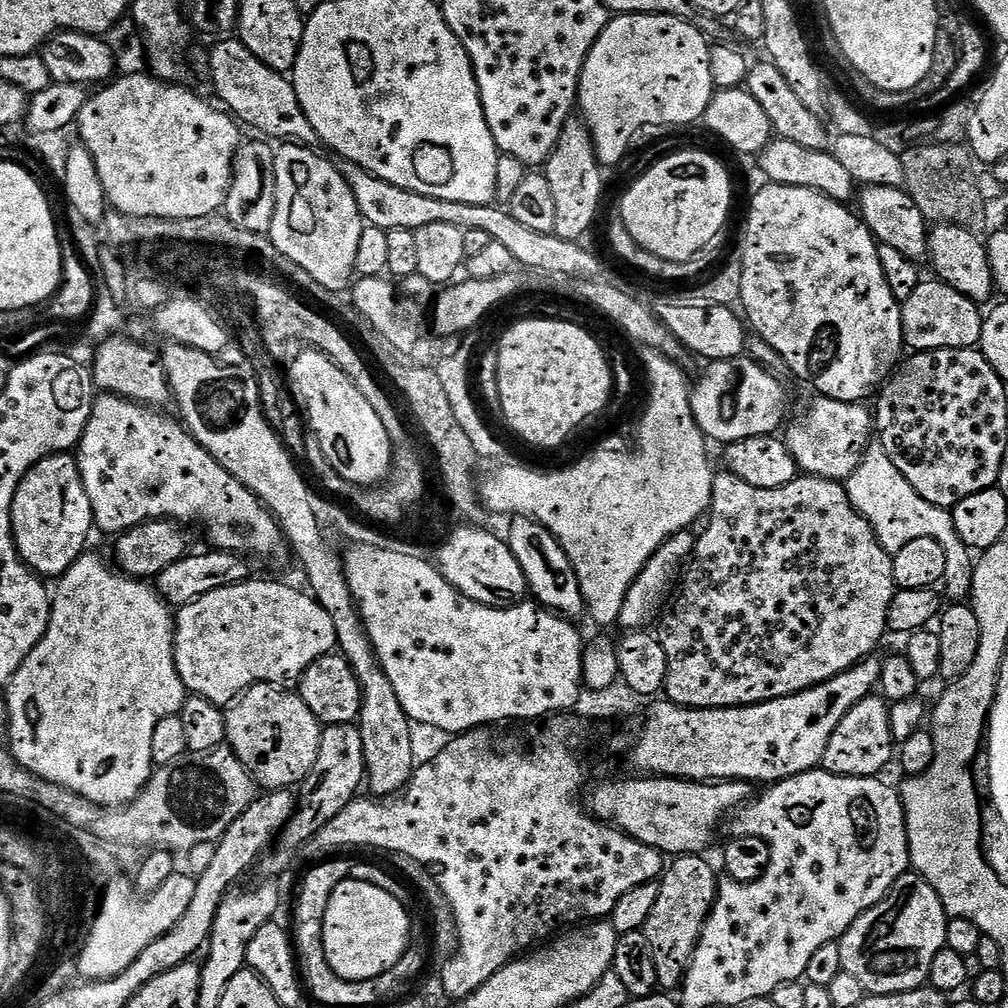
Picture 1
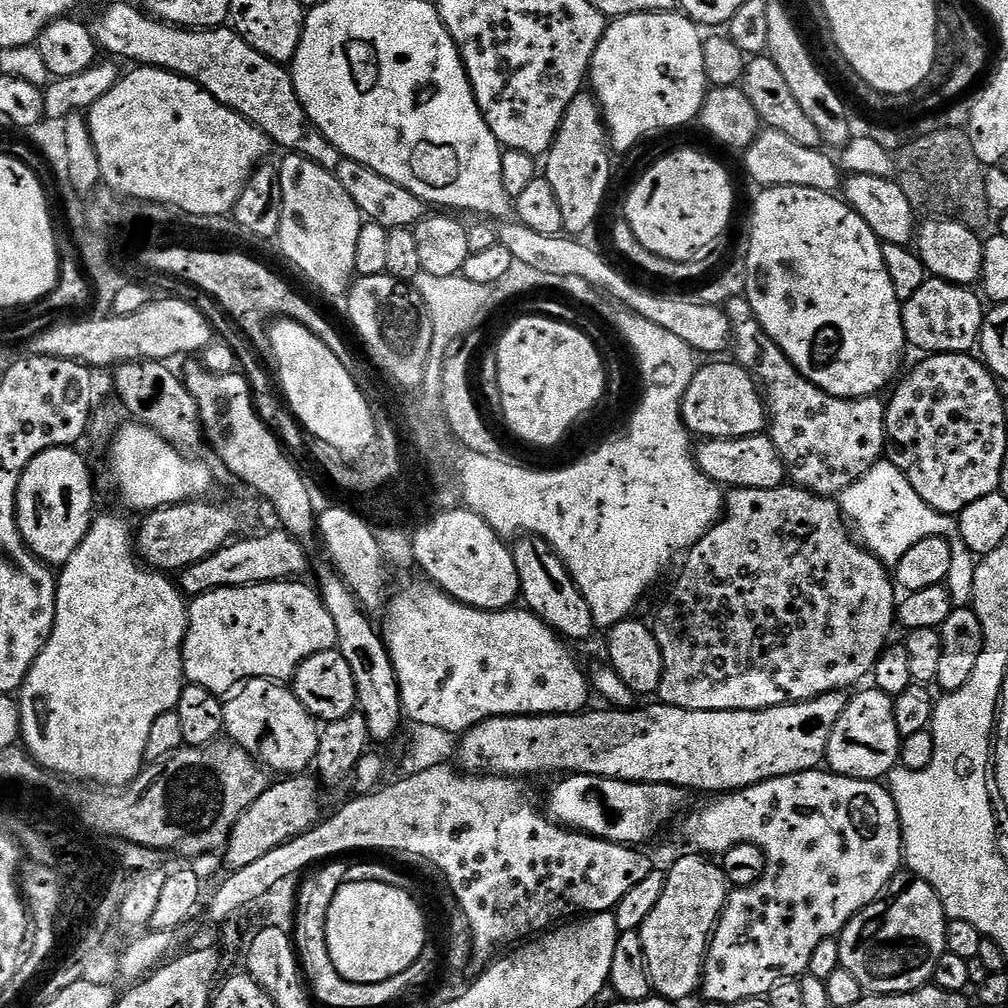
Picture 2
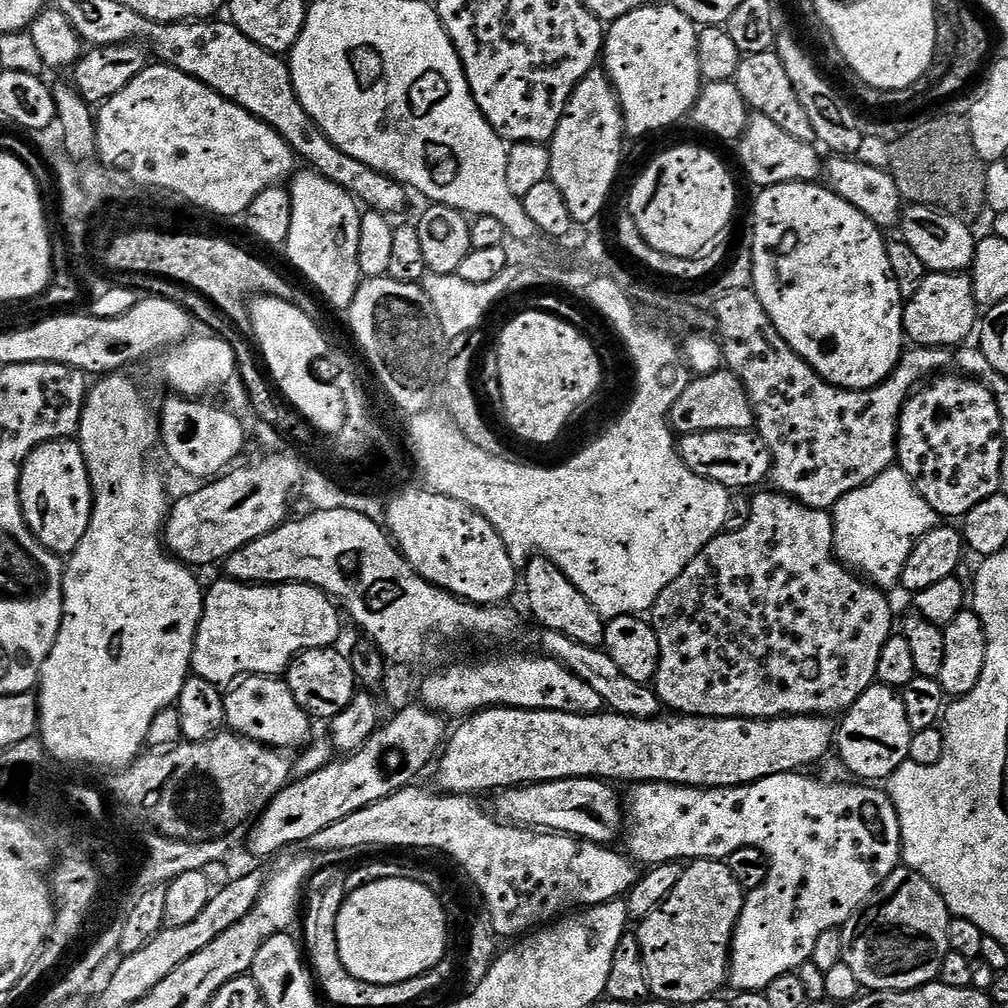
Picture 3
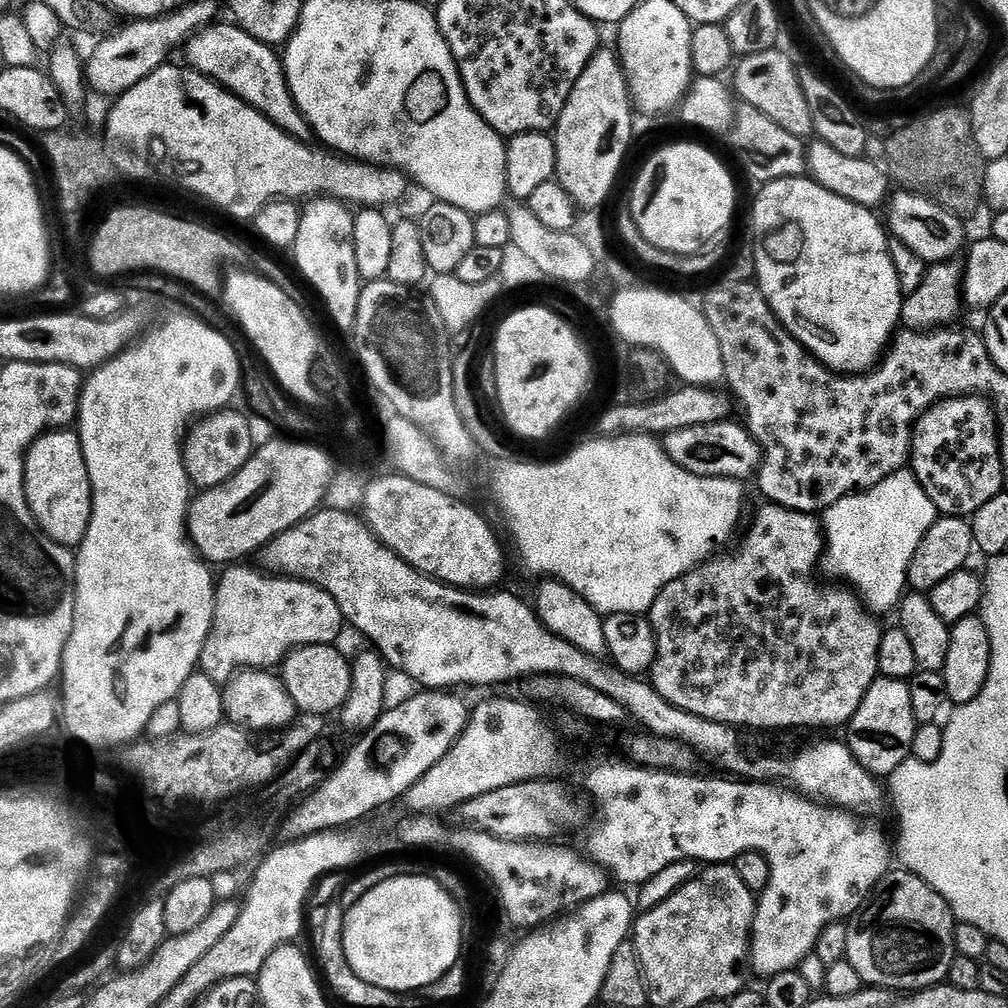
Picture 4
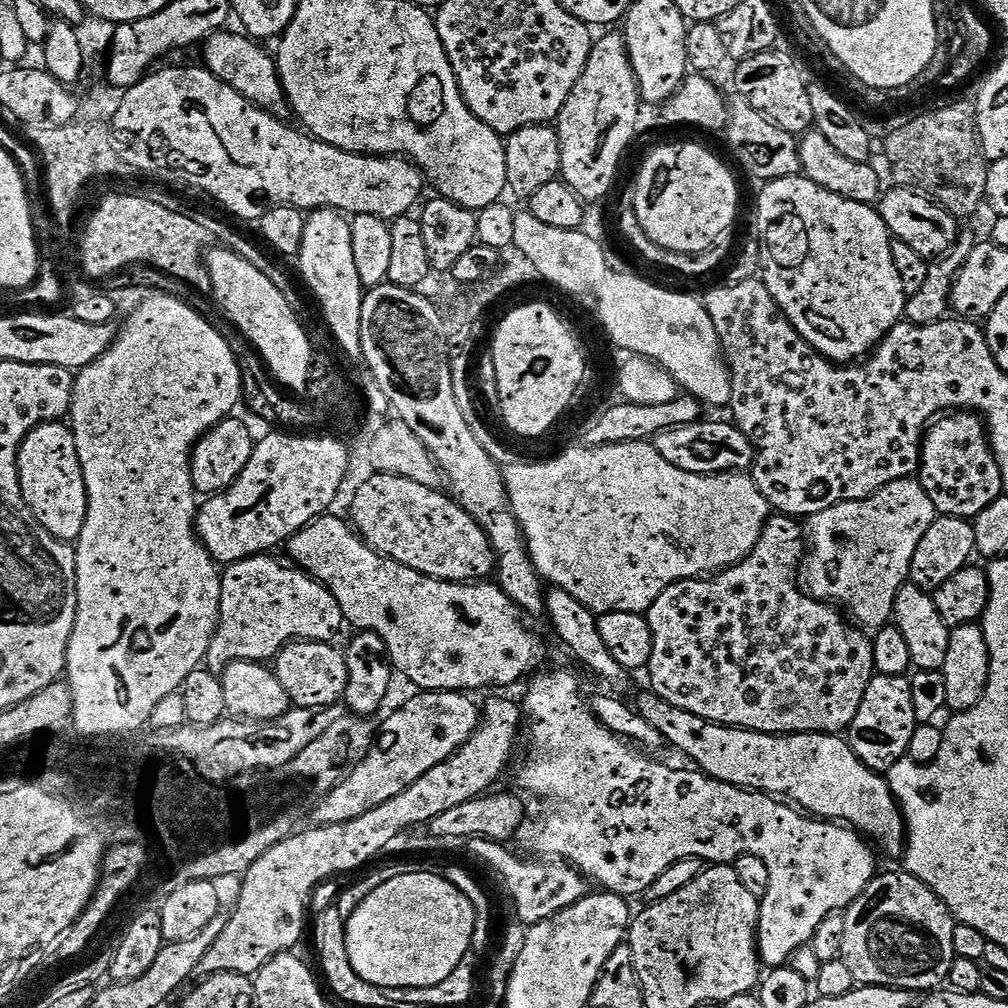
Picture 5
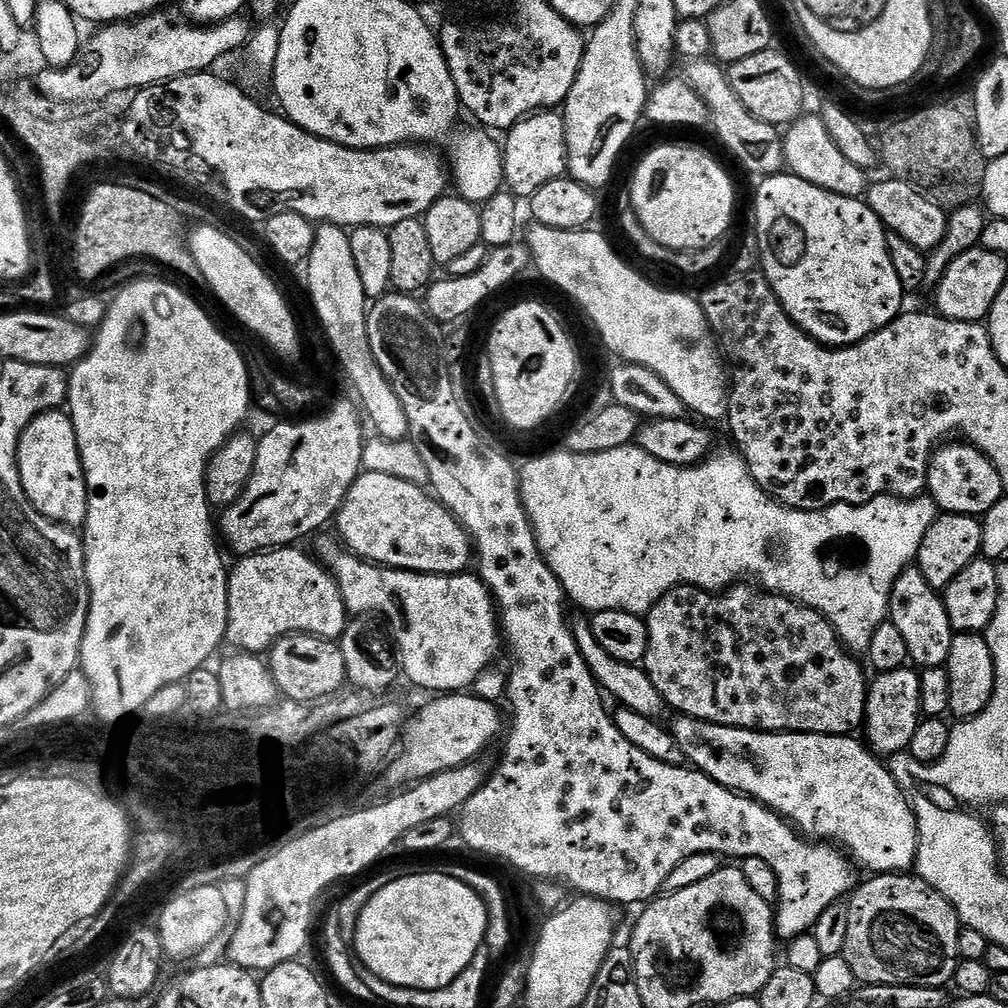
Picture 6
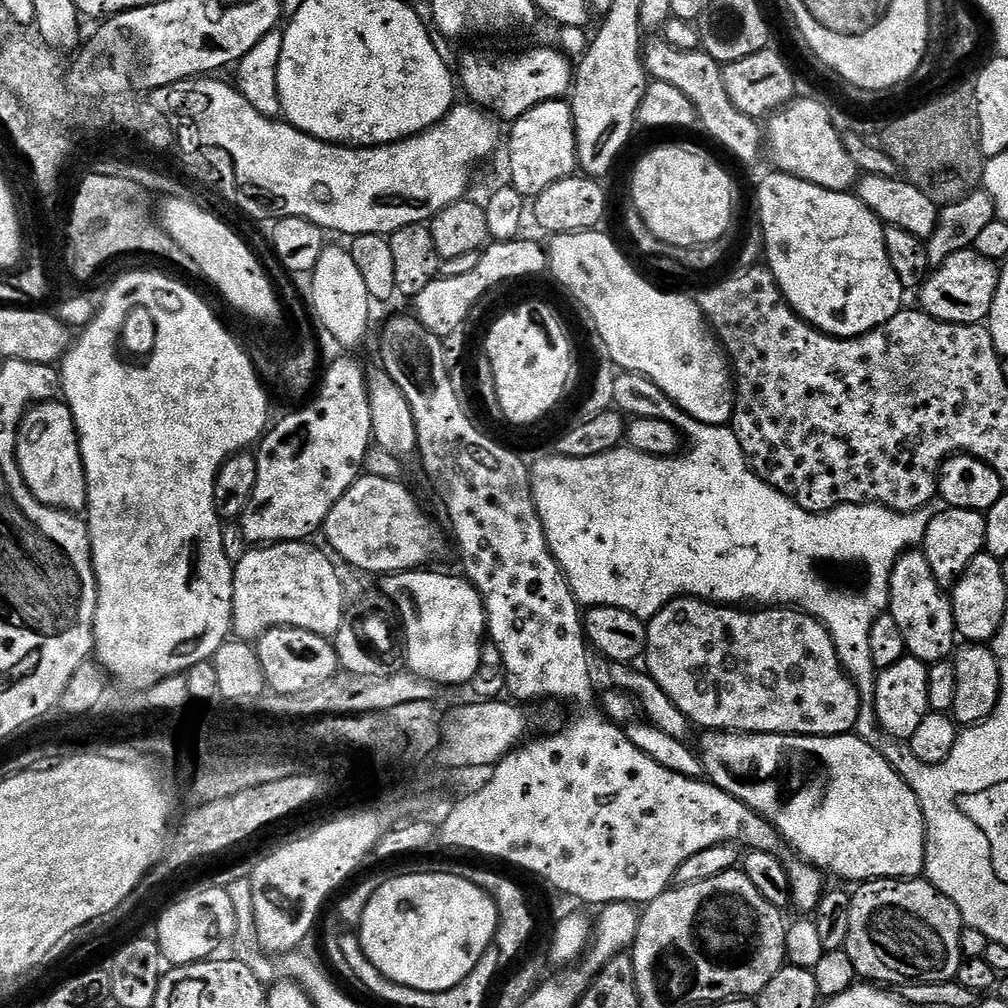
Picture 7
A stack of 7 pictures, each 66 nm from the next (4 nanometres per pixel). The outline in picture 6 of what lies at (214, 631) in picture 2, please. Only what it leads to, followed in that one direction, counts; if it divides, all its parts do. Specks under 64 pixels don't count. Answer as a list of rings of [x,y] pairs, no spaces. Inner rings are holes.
[[[289,546],[286,548],[273,548],[270,552],[256,552],[253,556],[246,556],[237,559],[236,565],[231,565],[228,573],[228,625],[226,626],[226,640],[230,645],[233,644],[233,649],[236,652],[251,652],[253,654],[264,654],[271,649],[272,645],[277,644],[284,636],[295,636],[297,634],[302,636],[320,636],[324,640],[339,641],[340,637],[344,634],[344,629],[348,627],[350,623],[350,613],[346,605],[342,594],[338,590],[336,585],[336,579],[332,577],[331,572],[324,567],[323,563],[315,555],[307,556],[303,552],[303,547]]]

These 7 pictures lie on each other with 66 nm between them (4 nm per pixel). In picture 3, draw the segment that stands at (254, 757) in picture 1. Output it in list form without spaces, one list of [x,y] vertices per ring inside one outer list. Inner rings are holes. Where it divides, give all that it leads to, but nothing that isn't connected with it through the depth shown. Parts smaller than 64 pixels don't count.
[[[249,676],[241,679],[232,690],[224,697],[226,724],[236,735],[265,744],[267,748],[281,750],[296,750],[299,744],[307,742],[313,721],[302,710],[302,706],[298,706],[294,694],[283,679],[275,676]]]

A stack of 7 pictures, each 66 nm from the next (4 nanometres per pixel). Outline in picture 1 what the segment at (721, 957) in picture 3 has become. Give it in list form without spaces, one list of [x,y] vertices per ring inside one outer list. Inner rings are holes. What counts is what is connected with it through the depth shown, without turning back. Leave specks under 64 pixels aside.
[[[680,854],[667,865],[658,883],[658,903],[650,910],[642,931],[650,938],[654,950],[654,968],[658,970],[658,982],[664,990],[679,989],[688,972],[694,950],[700,941],[704,923],[716,904],[718,875],[700,854]]]

